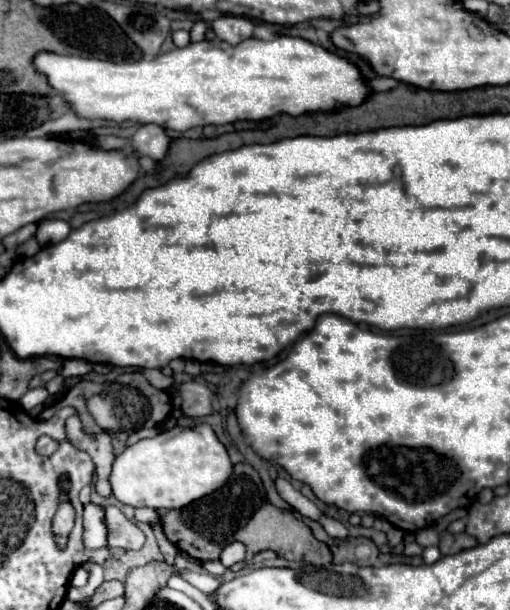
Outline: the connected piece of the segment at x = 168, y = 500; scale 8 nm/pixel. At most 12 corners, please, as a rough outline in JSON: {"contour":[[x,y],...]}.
{"contour":[[210,425],[142,439],[110,485],[132,507],[182,509],[224,487]]}

